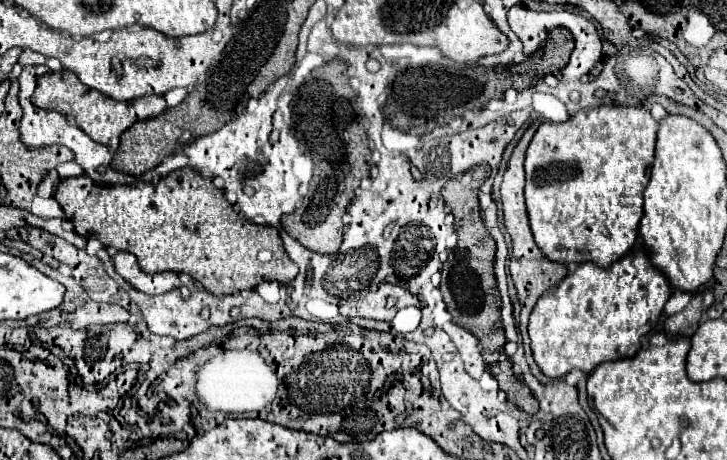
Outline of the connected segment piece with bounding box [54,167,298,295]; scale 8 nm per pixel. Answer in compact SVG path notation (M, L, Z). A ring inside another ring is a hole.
M192 167L172 171L156 185L144 181L136 181L132 185L100 185L88 175L70 177L60 181L54 197L62 205L66 219L74 223L74 231L78 235L86 239L94 237L102 241L102 245L114 247L118 251L134 253L138 257L140 269L146 273L188 273L212 295L230 295L232 291L254 289L262 281L288 283L298 275L298 265L290 261L278 229L242 219L234 205L230 205L224 197L224 191L218 189L210 177L200 175ZM262 251L270 251L268 261L260 259Z

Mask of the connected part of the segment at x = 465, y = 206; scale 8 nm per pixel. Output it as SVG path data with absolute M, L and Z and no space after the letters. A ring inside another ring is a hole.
M462 175L452 177L446 181L442 189L444 201L450 207L452 215L456 217L456 233L458 233L458 247L452 253L452 257L442 267L442 283L440 291L444 297L444 303L454 319L454 323L470 329L482 343L484 361L488 371L496 377L502 391L506 391L508 399L520 407L526 413L538 411L538 401L534 399L530 387L520 381L514 371L508 355L504 353L504 327L500 323L500 295L496 287L494 277L494 255L496 255L496 241L492 239L490 231L486 229L482 217L480 217L480 203L478 203L478 189L474 185L464 185Z

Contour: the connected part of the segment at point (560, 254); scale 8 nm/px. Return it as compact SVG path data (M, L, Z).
M594 107L572 115L566 123L542 123L526 151L526 207L534 241L548 259L560 263L594 261L608 267L626 255L638 237L642 191L650 179L658 121L646 107Z

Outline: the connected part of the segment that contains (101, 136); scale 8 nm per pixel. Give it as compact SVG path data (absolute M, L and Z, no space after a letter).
M60 71L60 73L46 73L38 79L36 91L32 95L32 103L40 109L52 109L62 115L72 115L78 123L78 127L90 135L96 143L106 145L110 151L118 149L120 135L136 121L150 119L160 115L166 109L166 101L160 95L144 95L132 101L116 101L104 93L98 93L84 83L80 83L78 75L72 71Z

